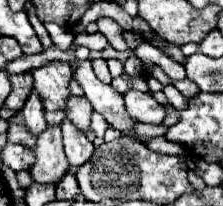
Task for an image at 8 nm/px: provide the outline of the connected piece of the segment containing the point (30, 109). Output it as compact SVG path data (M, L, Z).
M32 92L24 104L22 116L26 120L26 128L32 134L40 134L46 128L46 118L44 118L44 104L40 104L40 96L36 96L36 92Z

